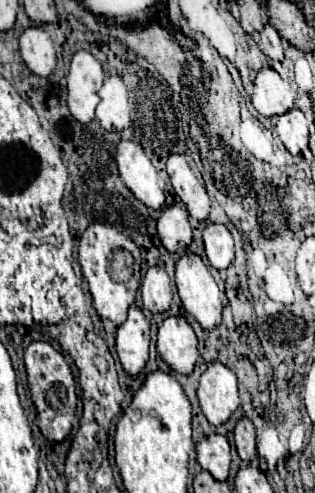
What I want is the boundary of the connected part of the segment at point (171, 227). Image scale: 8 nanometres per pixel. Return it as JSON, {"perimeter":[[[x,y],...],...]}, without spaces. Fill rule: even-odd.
{"perimeter":[[[178,205],[162,209],[162,217],[158,219],[158,235],[170,253],[186,253],[192,243],[192,227],[186,211]]]}

